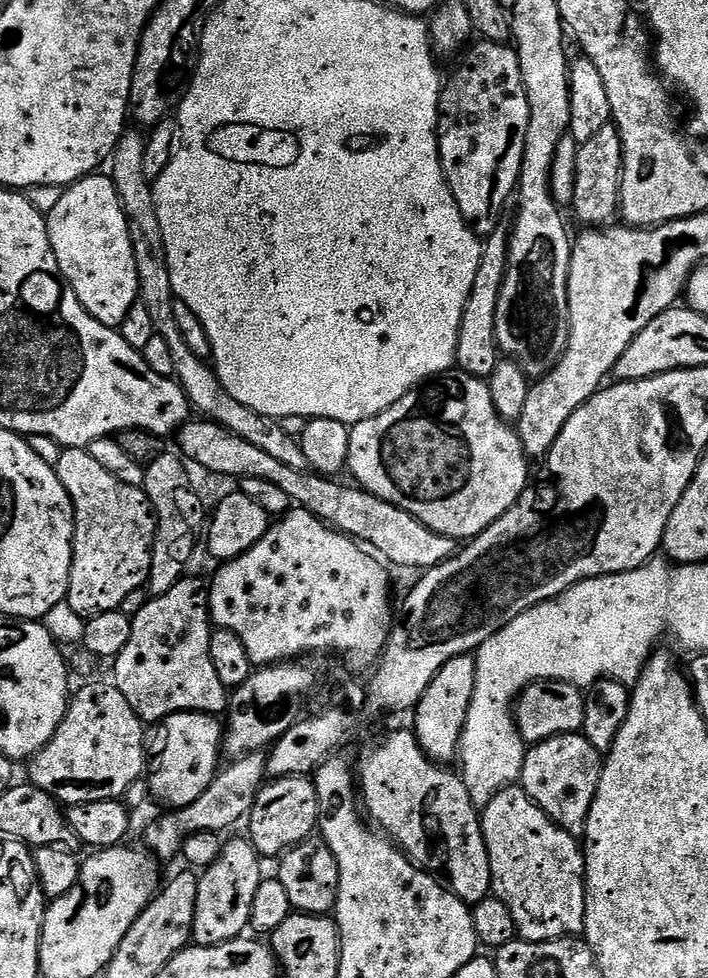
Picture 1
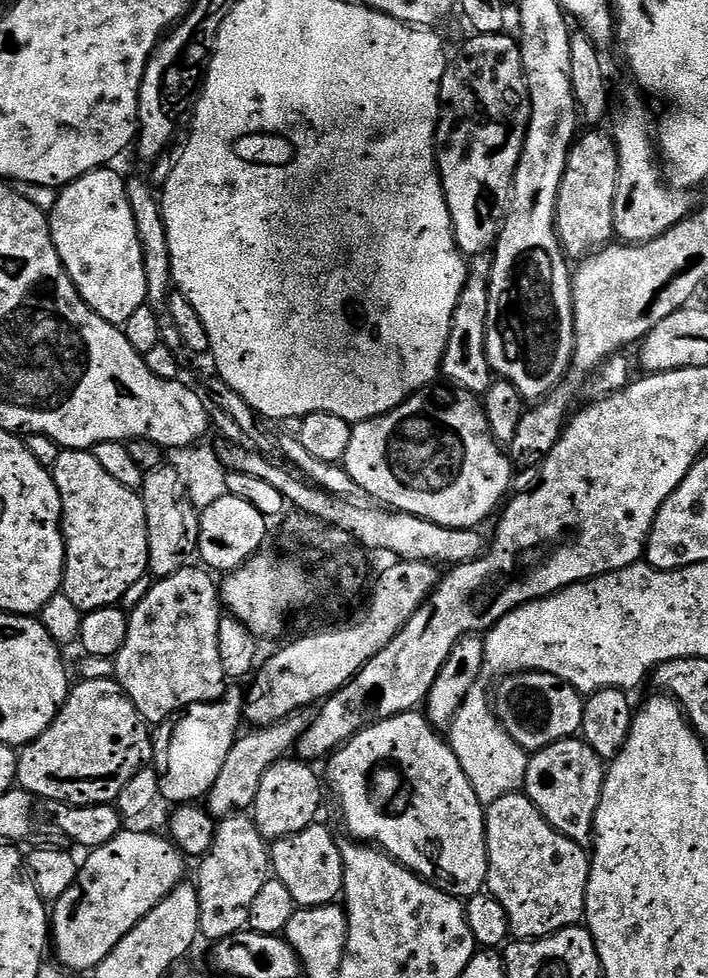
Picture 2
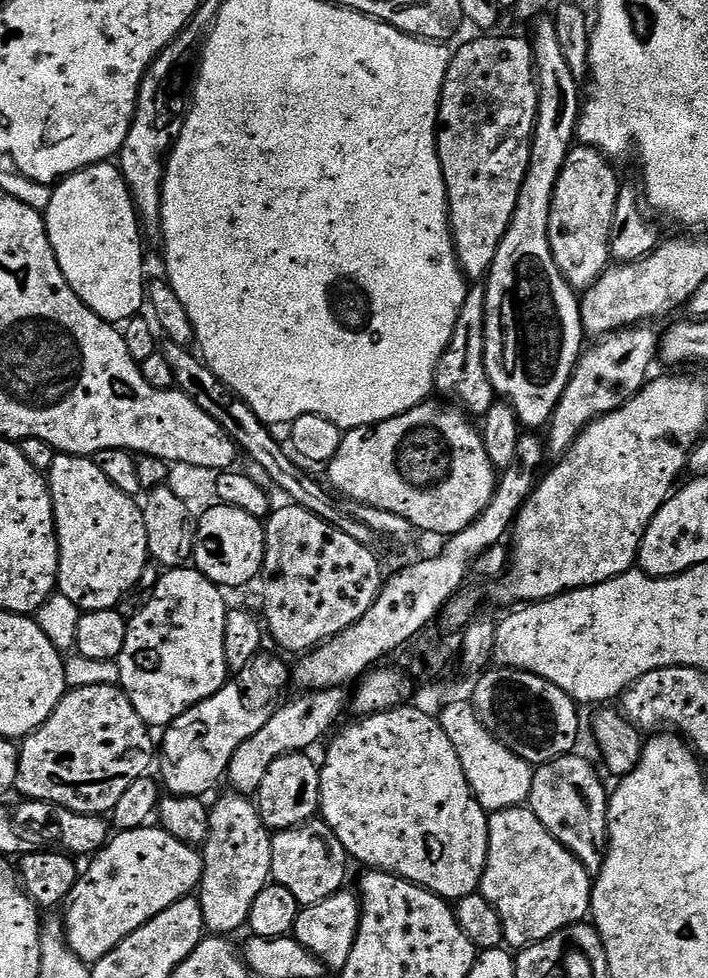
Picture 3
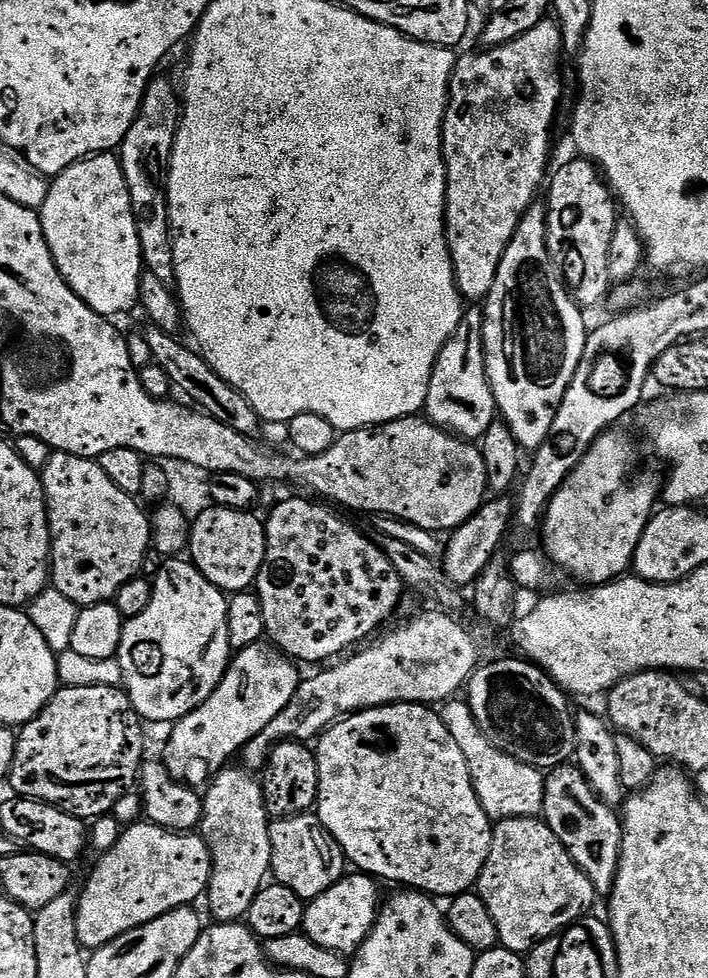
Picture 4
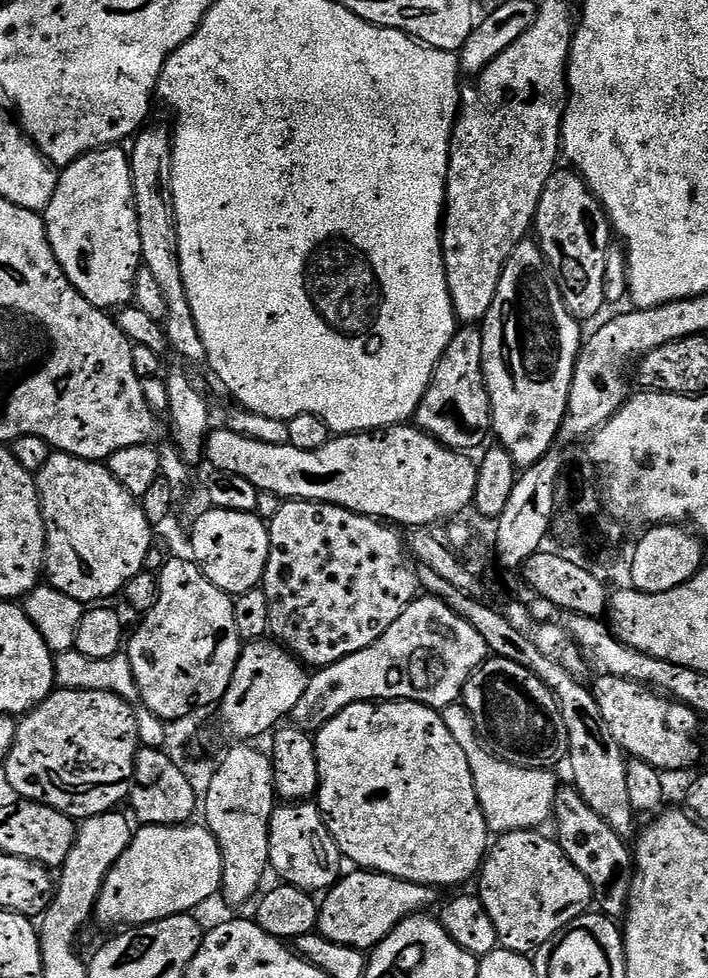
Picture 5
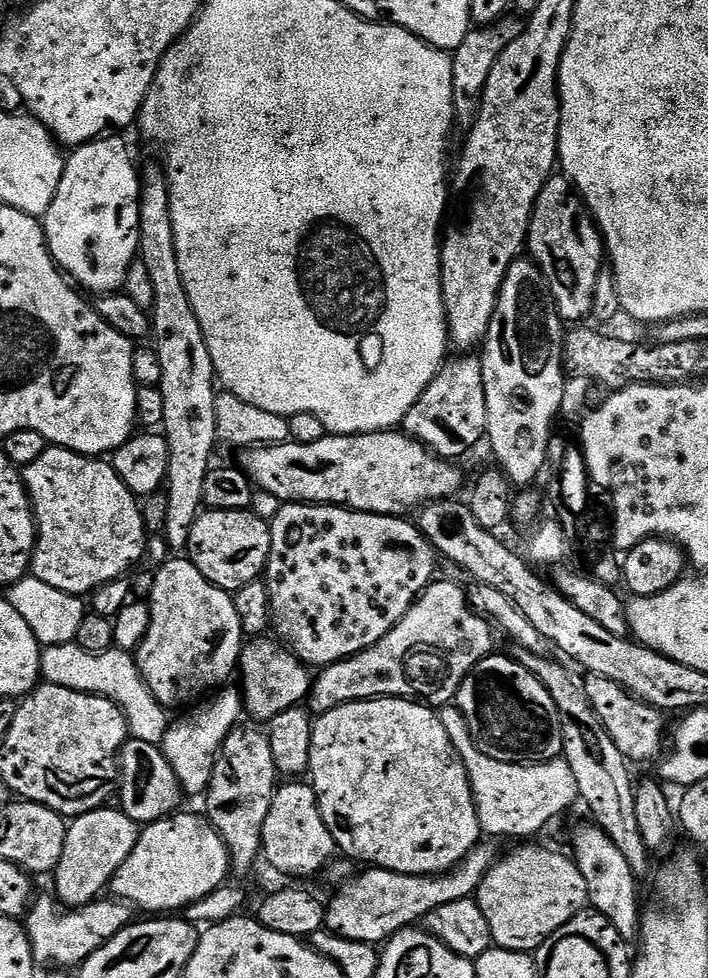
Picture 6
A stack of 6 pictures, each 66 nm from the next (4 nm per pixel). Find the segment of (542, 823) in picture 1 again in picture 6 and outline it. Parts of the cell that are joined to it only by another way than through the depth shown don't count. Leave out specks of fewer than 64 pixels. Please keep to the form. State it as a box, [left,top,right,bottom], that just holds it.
[474,848,588,954]

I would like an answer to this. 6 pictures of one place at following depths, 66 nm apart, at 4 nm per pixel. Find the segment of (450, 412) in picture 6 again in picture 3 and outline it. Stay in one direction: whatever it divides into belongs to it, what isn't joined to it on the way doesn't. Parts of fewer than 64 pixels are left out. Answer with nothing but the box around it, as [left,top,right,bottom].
[434,282,494,418]

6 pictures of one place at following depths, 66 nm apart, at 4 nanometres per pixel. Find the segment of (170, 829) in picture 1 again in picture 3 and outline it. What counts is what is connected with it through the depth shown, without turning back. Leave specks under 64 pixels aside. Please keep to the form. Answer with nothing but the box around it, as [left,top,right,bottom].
[226,688,346,794]

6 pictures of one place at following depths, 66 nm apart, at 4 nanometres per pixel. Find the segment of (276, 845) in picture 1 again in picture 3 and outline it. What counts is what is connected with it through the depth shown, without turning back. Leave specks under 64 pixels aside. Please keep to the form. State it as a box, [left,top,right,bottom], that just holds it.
[254,752,320,833]

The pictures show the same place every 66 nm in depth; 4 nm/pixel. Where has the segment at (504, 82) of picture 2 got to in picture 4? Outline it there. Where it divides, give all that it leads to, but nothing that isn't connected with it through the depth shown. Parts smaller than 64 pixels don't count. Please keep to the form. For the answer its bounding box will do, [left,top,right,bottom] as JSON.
[444,18,562,302]

